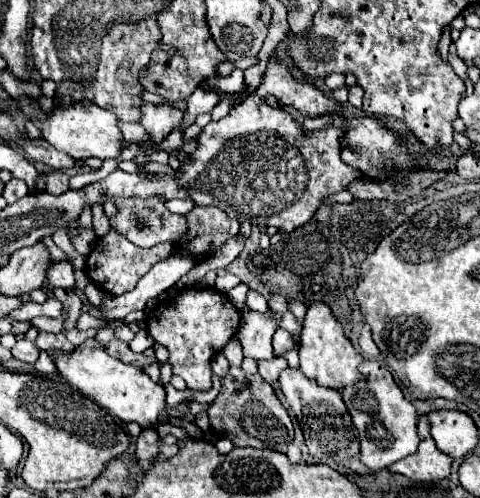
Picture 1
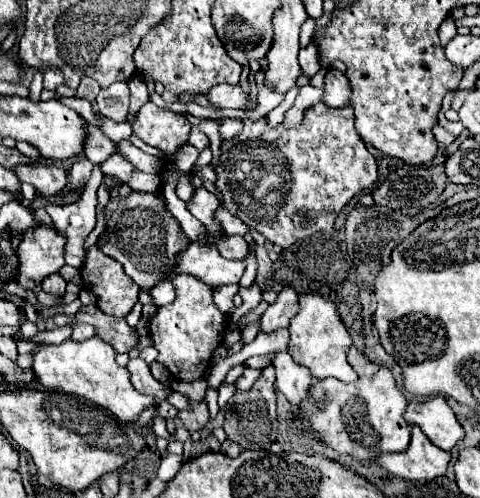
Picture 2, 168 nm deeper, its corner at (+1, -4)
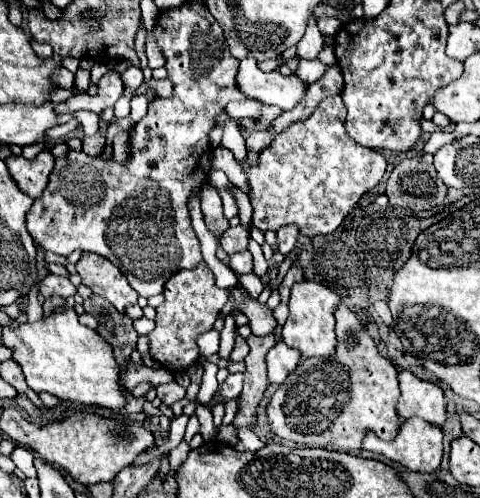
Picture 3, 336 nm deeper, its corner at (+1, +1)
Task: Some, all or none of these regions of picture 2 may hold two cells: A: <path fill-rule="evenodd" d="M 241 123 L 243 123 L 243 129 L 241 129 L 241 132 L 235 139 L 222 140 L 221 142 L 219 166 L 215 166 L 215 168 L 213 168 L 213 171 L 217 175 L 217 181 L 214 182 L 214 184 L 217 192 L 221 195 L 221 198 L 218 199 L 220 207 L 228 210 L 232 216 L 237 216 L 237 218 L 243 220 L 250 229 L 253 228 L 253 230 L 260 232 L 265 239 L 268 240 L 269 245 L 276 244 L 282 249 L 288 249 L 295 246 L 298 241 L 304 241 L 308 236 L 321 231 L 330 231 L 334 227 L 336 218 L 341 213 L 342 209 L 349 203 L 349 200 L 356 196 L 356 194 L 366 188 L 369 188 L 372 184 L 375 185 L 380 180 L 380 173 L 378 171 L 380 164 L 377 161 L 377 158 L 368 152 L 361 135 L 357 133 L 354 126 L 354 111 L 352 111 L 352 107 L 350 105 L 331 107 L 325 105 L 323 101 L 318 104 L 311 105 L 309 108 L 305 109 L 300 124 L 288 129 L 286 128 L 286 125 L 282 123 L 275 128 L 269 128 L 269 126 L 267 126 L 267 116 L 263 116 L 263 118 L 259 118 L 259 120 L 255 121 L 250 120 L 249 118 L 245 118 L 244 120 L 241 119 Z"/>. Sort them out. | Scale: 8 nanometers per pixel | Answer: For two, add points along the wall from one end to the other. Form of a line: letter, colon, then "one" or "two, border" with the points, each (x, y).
A: one

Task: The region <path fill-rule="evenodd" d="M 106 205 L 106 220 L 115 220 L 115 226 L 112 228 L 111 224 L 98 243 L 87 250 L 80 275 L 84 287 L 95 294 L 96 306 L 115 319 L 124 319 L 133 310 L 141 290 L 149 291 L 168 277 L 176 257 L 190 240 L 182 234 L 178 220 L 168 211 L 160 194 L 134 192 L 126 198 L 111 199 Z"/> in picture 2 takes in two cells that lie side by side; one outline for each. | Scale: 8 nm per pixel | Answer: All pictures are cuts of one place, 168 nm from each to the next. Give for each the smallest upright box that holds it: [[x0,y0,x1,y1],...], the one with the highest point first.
[[102,192,190,291],[80,229,141,319]]

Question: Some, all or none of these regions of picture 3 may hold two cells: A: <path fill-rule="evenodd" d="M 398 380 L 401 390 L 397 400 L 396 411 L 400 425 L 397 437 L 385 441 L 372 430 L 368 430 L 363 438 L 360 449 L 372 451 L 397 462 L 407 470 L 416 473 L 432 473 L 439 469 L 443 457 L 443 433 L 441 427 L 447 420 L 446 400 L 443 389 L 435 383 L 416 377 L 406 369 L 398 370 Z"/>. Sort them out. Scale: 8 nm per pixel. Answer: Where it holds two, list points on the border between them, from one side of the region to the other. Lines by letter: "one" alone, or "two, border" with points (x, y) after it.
A: two, border (400, 422), (411, 416), (419, 416), (440, 427)

